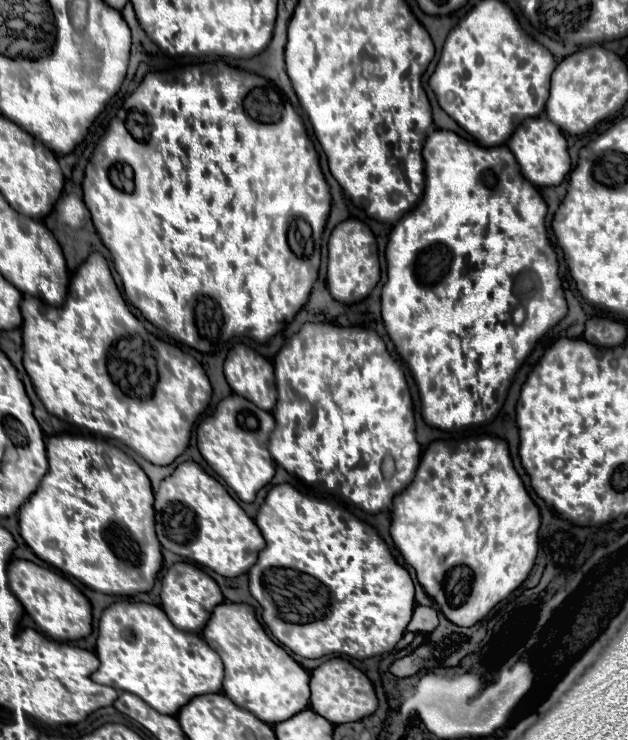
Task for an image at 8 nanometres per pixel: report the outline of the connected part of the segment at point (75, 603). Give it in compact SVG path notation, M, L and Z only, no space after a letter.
M12 560L6 568L6 574L10 590L16 594L24 610L48 638L60 642L74 642L86 638L92 632L90 602L68 578L28 560Z

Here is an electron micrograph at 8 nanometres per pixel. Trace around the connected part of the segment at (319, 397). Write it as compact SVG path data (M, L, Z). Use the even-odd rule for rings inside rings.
M306 322L276 354L274 358L274 378L276 378L276 392L278 392L278 402L274 408L274 420L276 420L276 428L268 440L268 450L272 454L272 458L290 474L296 474L298 478L302 478L308 484L324 484L330 492L340 494L342 500L362 508L364 512L376 514L382 510L388 510L392 506L392 498L394 494L402 492L414 478L418 460L420 460L420 444L416 442L416 426L414 426L414 410L412 410L412 398L410 398L410 390L406 384L406 378L402 374L402 370L398 368L398 364L390 358L390 354L386 352L384 342L376 336L376 332L358 328L358 326L350 326L350 328L342 328L342 326L334 326L334 324L312 324ZM328 396L332 400L332 410L324 410L324 404L328 402ZM320 410L324 410L324 418L320 418Z

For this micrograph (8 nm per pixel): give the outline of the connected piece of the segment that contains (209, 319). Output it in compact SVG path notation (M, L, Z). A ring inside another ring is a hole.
M222 60L210 62L210 64L196 64L196 66L190 66L184 70L176 70L176 72L148 72L142 78L142 82L138 84L138 88L144 94L144 98L140 98L140 100L146 106L146 114L150 114L150 120L152 120L152 140L136 140L126 130L124 122L120 118L114 118L110 122L110 126L106 128L106 132L102 134L100 142L96 144L96 148L94 148L94 152L86 164L86 170L84 170L83 200L92 214L92 222L96 226L98 236L102 238L104 246L112 254L114 268L122 278L124 292L126 292L128 300L142 312L142 316L146 320L150 320L154 326L164 330L176 342L182 342L182 344L196 348L204 354L224 348L226 340L230 340L234 336L250 336L256 342L268 342L270 336L280 332L284 328L284 324L296 316L296 312L306 304L308 294L312 290L312 284L318 276L320 252L316 250L310 258L296 258L296 254L286 244L286 228L288 228L288 222L292 218L304 218L312 226L314 242L320 242L321 248L322 234L328 212L330 212L330 202L332 202L328 184L326 184L324 174L320 170L320 164L318 164L316 148L310 142L310 138L306 136L300 116L294 110L288 110L284 114L286 106L292 108L292 104L284 104L280 90L270 80L266 86L256 86L248 92L248 78L258 78L258 76L254 76L252 72L234 68ZM116 162L126 162L134 168L134 182L136 182L134 192L128 194L128 192L122 192L122 190L112 186L109 174Z

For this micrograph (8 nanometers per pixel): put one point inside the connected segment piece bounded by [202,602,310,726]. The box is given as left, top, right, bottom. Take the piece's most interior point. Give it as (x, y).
(260, 676)

